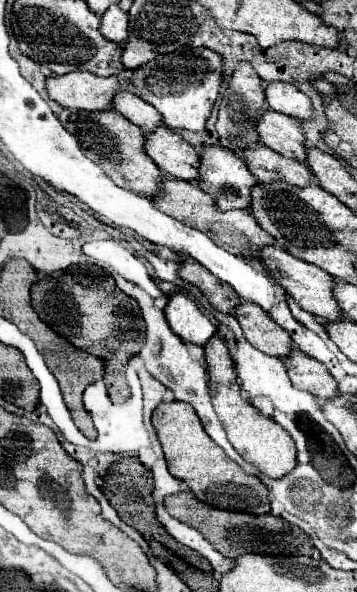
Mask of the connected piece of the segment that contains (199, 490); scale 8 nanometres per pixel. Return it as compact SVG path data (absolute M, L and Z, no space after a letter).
M178 400L160 404L152 414L152 426L162 444L170 474L178 480L184 480L198 500L214 508L230 508L236 512L250 512L250 514L270 512L266 486L258 478L246 474L234 460L226 456L226 452L220 446L216 446L210 440L190 404Z

